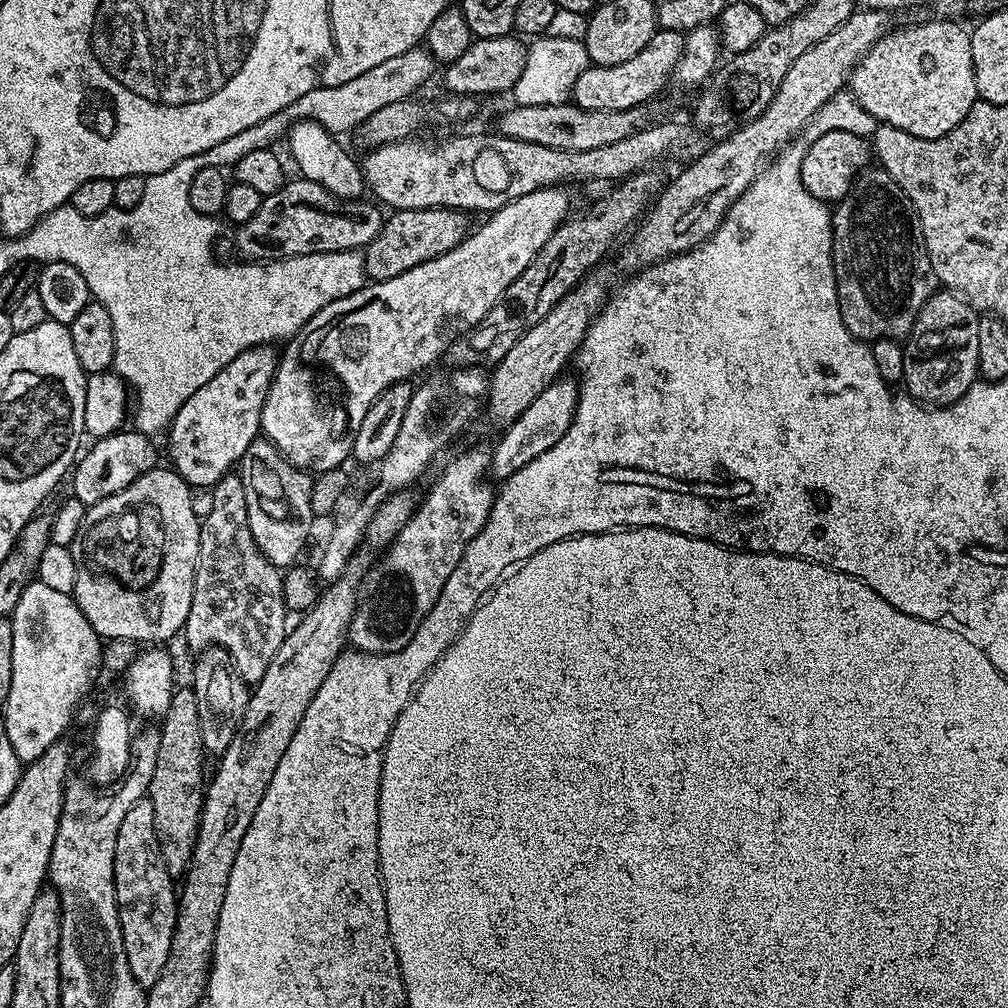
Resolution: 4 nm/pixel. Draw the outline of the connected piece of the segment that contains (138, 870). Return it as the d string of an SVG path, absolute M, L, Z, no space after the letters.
M147 798L134 802L126 818L122 818L122 826L118 829L118 842L114 846L114 890L126 962L130 962L130 974L134 974L140 987L145 990L158 982L162 966L166 966L166 958L170 954L178 911L178 892L175 887L172 889L172 884L174 877L166 870L166 862L162 862L162 850L158 846L158 834L154 830L154 806Z

